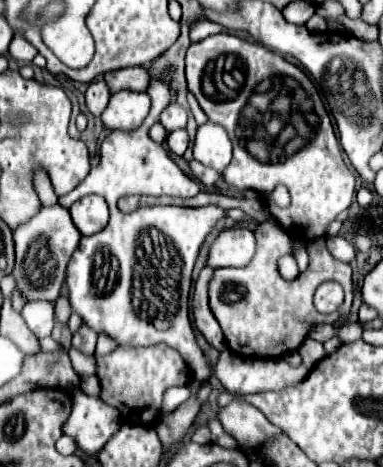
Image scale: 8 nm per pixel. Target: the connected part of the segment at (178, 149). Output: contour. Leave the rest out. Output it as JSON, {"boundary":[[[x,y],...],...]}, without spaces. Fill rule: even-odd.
{"boundary":[[[177,129],[177,131],[167,135],[167,147],[169,147],[169,151],[173,155],[181,157],[185,153],[185,149],[187,149],[187,143],[189,143],[189,135],[187,135],[185,129]]]}

